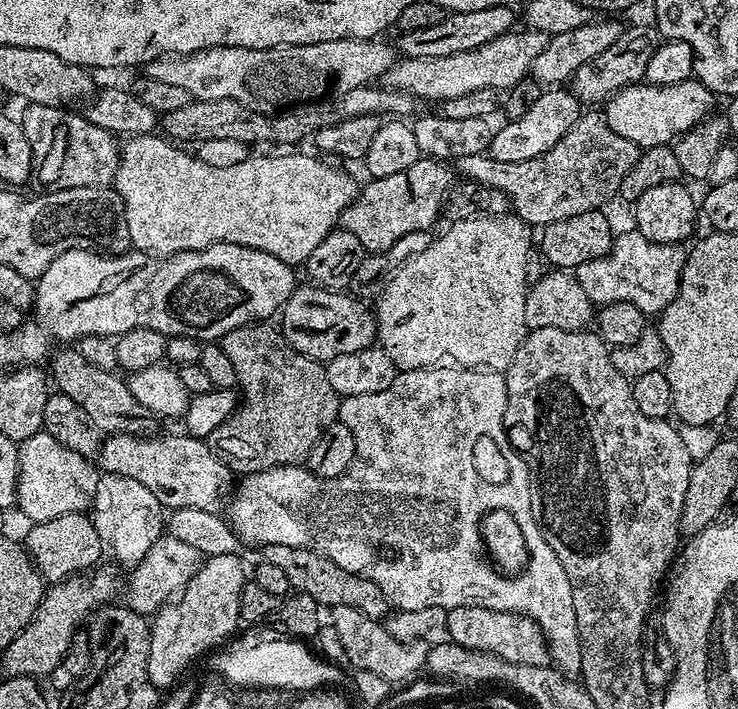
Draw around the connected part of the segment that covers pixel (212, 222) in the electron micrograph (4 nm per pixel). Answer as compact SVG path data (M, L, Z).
M160 134L133 136L123 141L114 187L124 200L126 230L130 230L133 249L161 257L172 256L176 252L197 252L211 244L241 244L242 246L250 246L254 250L262 250L266 254L274 254L274 258L287 264L303 265L307 261L310 250L314 250L314 246L318 246L318 242L322 242L322 238L326 238L326 234L330 234L332 229L339 225L342 210L346 210L346 206L350 206L350 202L358 191L358 183L356 184L354 177L347 176L346 173L339 172L338 169L331 168L330 165L323 164L320 160L315 160L315 158L320 159L315 155L312 155L313 157L303 156L302 153L296 152L300 150L289 151L292 152L289 156L256 156L256 154L252 154L247 160L238 162L238 166L206 166L206 162L199 160L191 151L183 152L180 148L183 147L177 146L173 141Z

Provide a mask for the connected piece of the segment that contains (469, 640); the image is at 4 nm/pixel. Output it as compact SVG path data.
M458 606L447 611L446 634L451 643L461 644L479 652L489 652L502 657L503 660L526 666L542 666L549 663L550 653L544 631L529 616L522 616L519 612L499 612L478 606Z

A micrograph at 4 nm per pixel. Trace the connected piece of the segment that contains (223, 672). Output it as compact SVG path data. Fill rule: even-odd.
M250 636L233 637L226 645L213 651L210 655L210 666L216 670L223 681L228 680L236 686L246 686L258 690L285 690L288 692L316 691L321 687L336 686L340 672L331 661L318 655L312 648L304 646L296 638L284 640L254 640Z

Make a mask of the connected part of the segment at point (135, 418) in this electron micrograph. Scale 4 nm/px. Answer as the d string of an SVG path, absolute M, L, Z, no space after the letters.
M72 346L61 347L51 357L51 364L52 376L50 372L50 380L55 391L69 395L85 411L86 418L89 419L93 427L99 429L101 433L131 432L133 434L144 434L149 431L149 417L146 415L144 408L134 398L134 394L130 394L128 381L123 375L91 365Z

